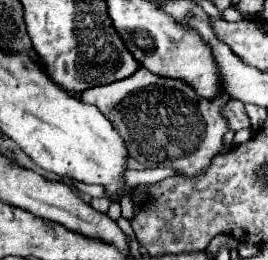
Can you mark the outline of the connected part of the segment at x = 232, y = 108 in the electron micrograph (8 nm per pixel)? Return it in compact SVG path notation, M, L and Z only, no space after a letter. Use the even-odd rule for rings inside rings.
M229 100L227 106L225 106L225 110L223 110L223 114L227 116L227 120L229 120L229 128L231 128L233 132L251 126L249 116L247 116L245 106L243 106L241 100Z

